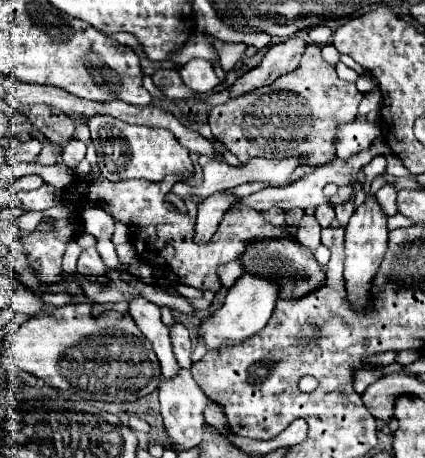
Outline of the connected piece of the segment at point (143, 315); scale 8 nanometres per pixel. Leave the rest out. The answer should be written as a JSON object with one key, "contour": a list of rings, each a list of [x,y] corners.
{"contour":[[[137,297],[129,301],[129,313],[135,319],[141,333],[151,341],[153,351],[161,365],[161,375],[165,379],[173,379],[179,373],[179,365],[175,361],[173,349],[171,349],[171,337],[169,329],[161,323],[161,311],[157,305],[145,301],[143,297]]]}

